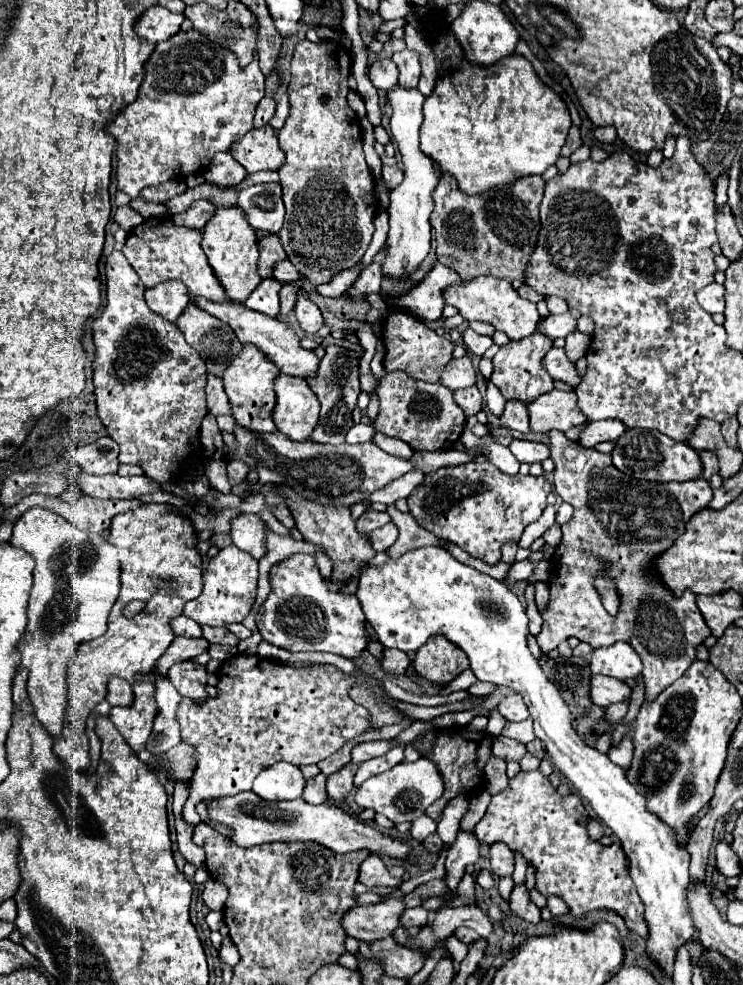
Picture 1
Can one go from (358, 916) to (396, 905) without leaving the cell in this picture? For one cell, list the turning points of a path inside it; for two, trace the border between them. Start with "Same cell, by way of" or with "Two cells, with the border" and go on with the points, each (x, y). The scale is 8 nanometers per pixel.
Same cell, by way of (377, 911)

